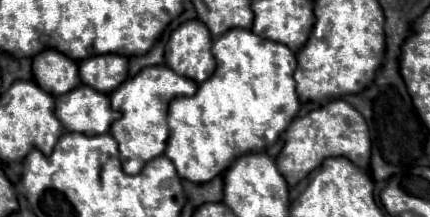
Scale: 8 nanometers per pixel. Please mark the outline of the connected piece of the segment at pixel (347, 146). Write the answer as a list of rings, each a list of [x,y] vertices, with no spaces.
[[[331,100],[329,104],[311,110],[303,118],[295,118],[285,132],[285,146],[277,156],[277,168],[289,186],[295,186],[311,170],[315,170],[329,156],[345,156],[355,166],[369,170],[371,140],[365,118],[345,100]]]

